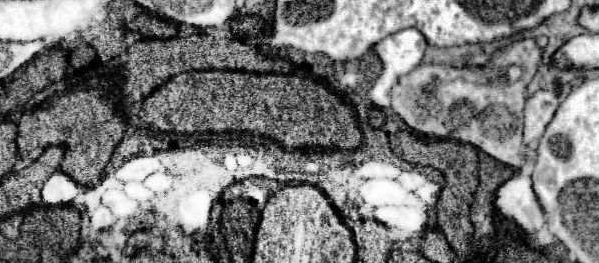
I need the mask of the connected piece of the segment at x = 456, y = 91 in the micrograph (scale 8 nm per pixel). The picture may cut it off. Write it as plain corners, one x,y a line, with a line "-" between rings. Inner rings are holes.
526,38
500,48
484,62
484,66
472,64
470,58
466,58
462,68
454,64
420,64
410,74
398,78
392,88
392,108
416,132
468,142
498,162
520,168
526,160
536,158
536,152
522,144
522,108
526,84
536,76
542,54
544,50
536,40
-
512,64
526,68
522,78
512,84
500,84
498,78
504,76
506,68

